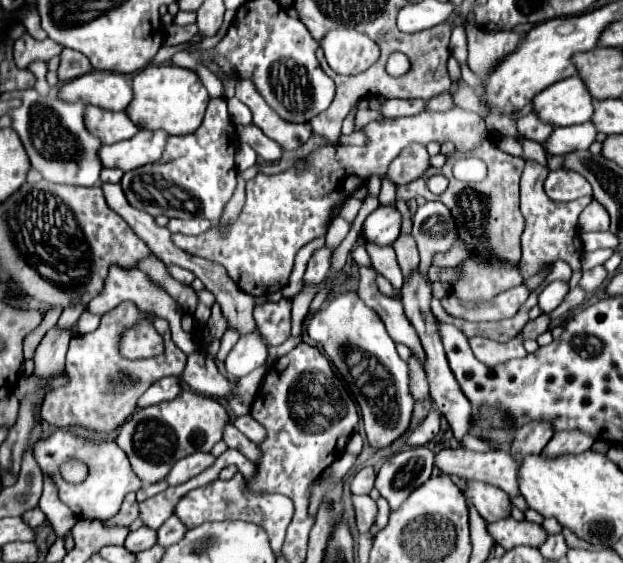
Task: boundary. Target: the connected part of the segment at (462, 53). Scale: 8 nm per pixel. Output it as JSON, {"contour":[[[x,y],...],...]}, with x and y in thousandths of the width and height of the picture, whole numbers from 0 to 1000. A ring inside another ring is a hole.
{"contour":[[[734,46],[724,60],[724,96],[737,107],[746,110],[750,107],[750,64],[743,46]]]}

